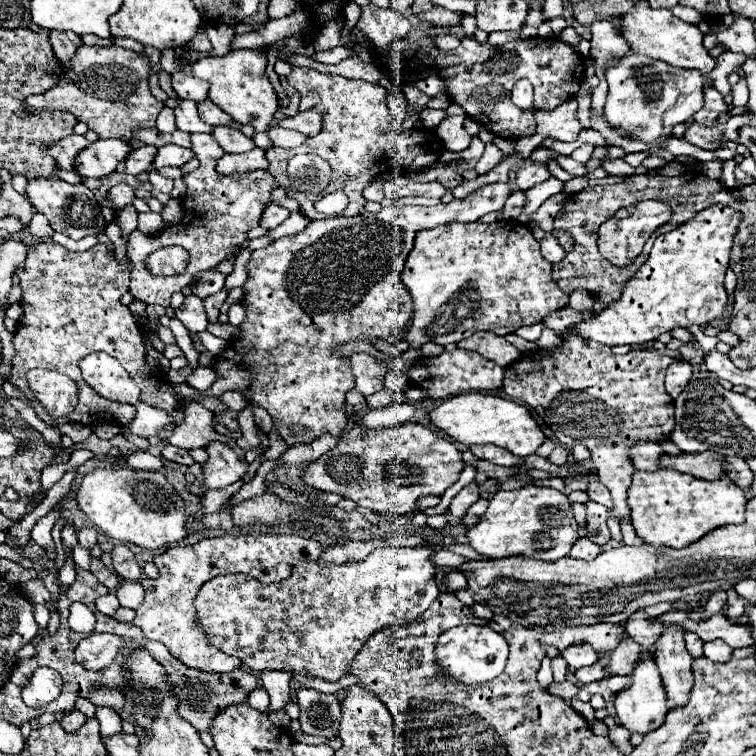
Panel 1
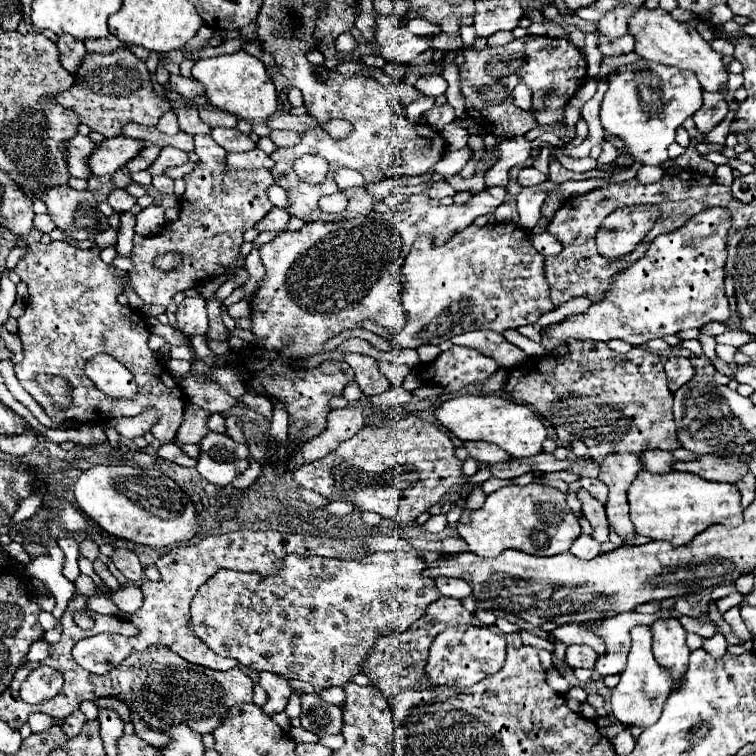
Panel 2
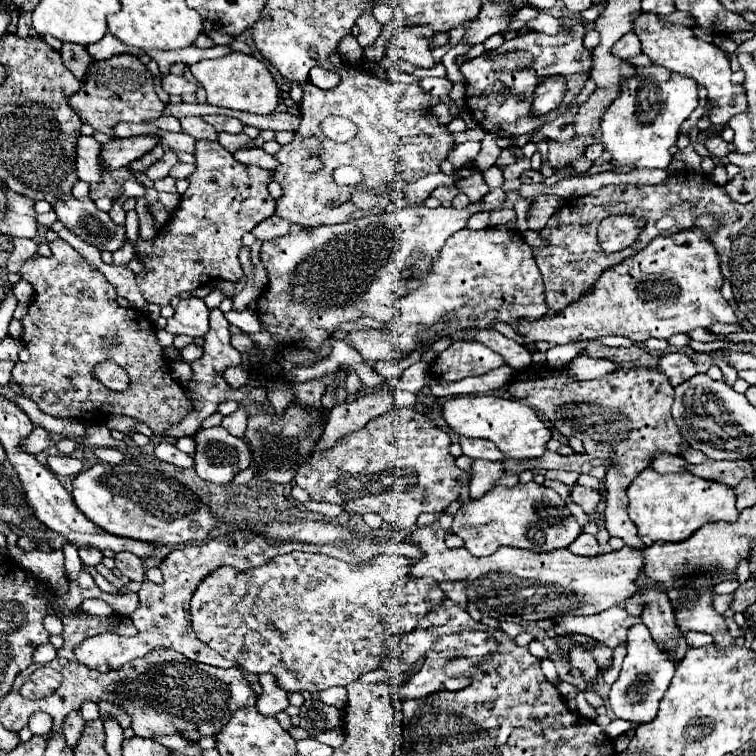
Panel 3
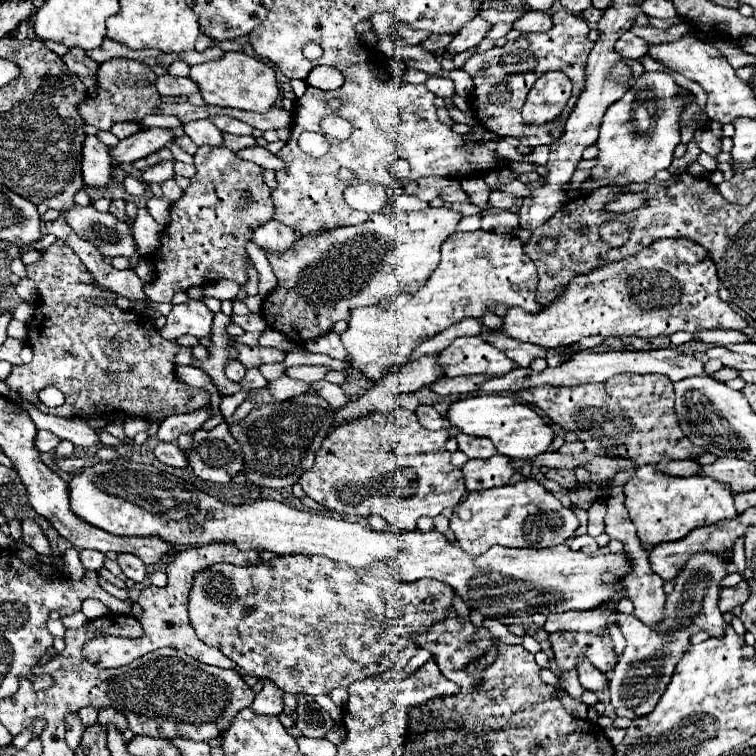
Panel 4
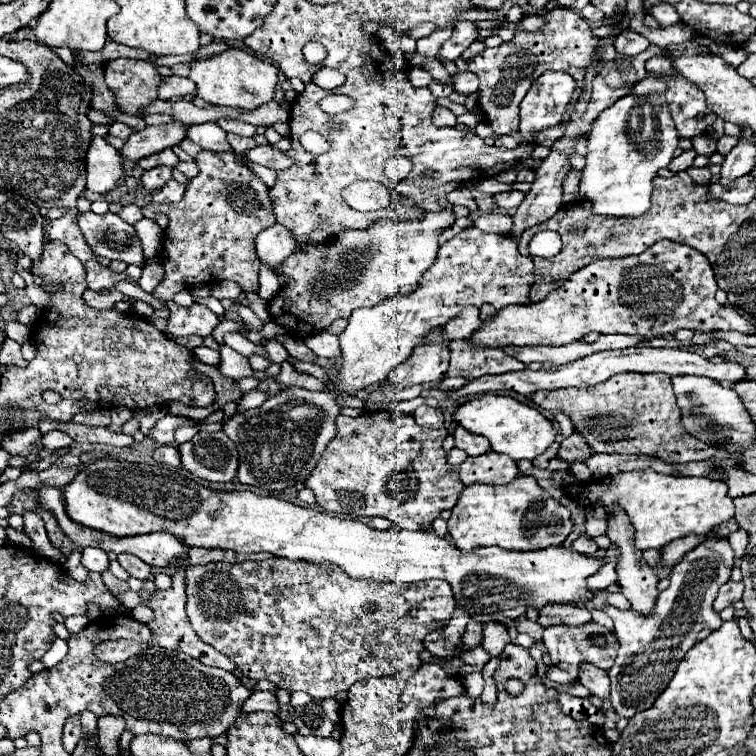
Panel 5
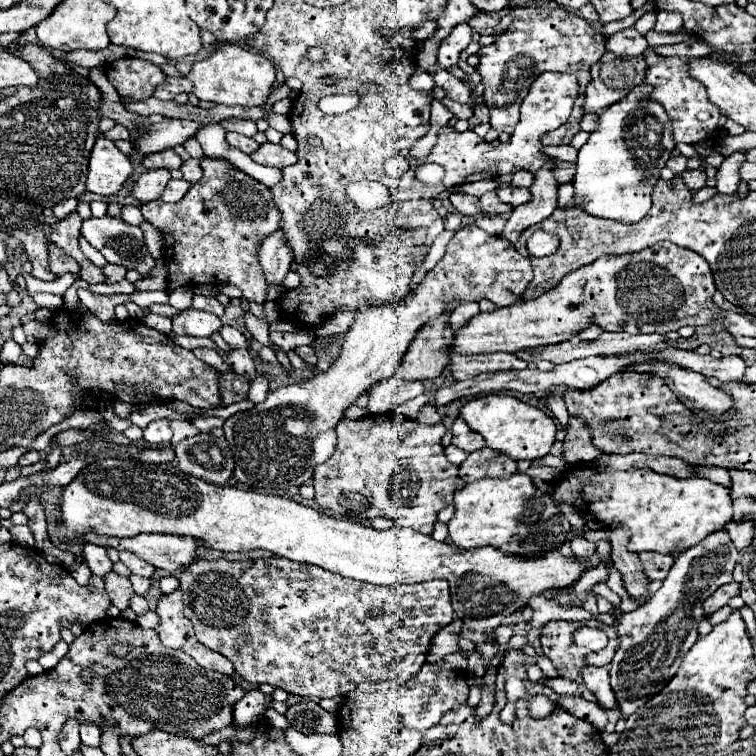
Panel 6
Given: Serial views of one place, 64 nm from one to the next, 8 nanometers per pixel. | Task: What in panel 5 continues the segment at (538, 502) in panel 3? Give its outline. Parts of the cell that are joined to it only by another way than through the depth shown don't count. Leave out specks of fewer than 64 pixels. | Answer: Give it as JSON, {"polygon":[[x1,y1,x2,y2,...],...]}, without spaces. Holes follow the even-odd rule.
{"polygon":[[516,476,510,484,472,484,460,492,452,516,448,520,448,532,454,544,472,552,482,546,498,546,506,550,544,550,548,546,560,546,572,532,570,512,560,506,548,492,544,492,532,476]]}

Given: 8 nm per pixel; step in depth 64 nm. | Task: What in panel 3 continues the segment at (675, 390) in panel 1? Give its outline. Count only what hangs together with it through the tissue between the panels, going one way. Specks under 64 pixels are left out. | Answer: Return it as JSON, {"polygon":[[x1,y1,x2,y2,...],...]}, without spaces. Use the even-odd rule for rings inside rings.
{"polygon":[[680,352,660,356,656,368,668,376,672,386,678,386,678,384,686,382,688,378,692,378,694,374,698,374,698,366,692,362,692,358,686,354,680,354]]}

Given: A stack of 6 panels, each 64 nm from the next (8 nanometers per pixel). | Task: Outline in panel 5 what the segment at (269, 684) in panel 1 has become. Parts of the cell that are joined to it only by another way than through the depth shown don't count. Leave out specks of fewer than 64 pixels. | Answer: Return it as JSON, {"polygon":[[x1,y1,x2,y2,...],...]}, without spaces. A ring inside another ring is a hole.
{"polygon":[[252,692,252,696,242,704,240,712,250,714,250,712,276,712,278,710,278,700,274,692]]}

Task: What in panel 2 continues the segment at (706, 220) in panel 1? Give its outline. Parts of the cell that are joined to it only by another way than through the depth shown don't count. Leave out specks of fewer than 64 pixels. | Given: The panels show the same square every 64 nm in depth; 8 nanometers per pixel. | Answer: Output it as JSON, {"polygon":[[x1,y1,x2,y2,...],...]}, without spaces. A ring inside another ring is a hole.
{"polygon":[[710,208,690,218,682,228,656,236,640,260,612,276,610,288,600,302,594,302,582,314,572,314,562,322,550,324,542,334,562,342,570,338,602,342,620,338,632,346,642,346,652,338,702,328,708,322,726,322,730,318,728,298,724,296,728,228,728,210]]}

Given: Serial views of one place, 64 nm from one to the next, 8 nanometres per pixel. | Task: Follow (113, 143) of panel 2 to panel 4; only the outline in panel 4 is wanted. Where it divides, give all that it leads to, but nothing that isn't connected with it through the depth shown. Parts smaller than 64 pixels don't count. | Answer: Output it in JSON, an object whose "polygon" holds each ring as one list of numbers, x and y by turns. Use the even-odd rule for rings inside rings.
{"polygon":[[144,128,124,140,120,140,118,146,110,148,112,158,118,164,130,164,140,158,146,158,154,154,156,150,172,144,176,140,176,132,168,128]]}

